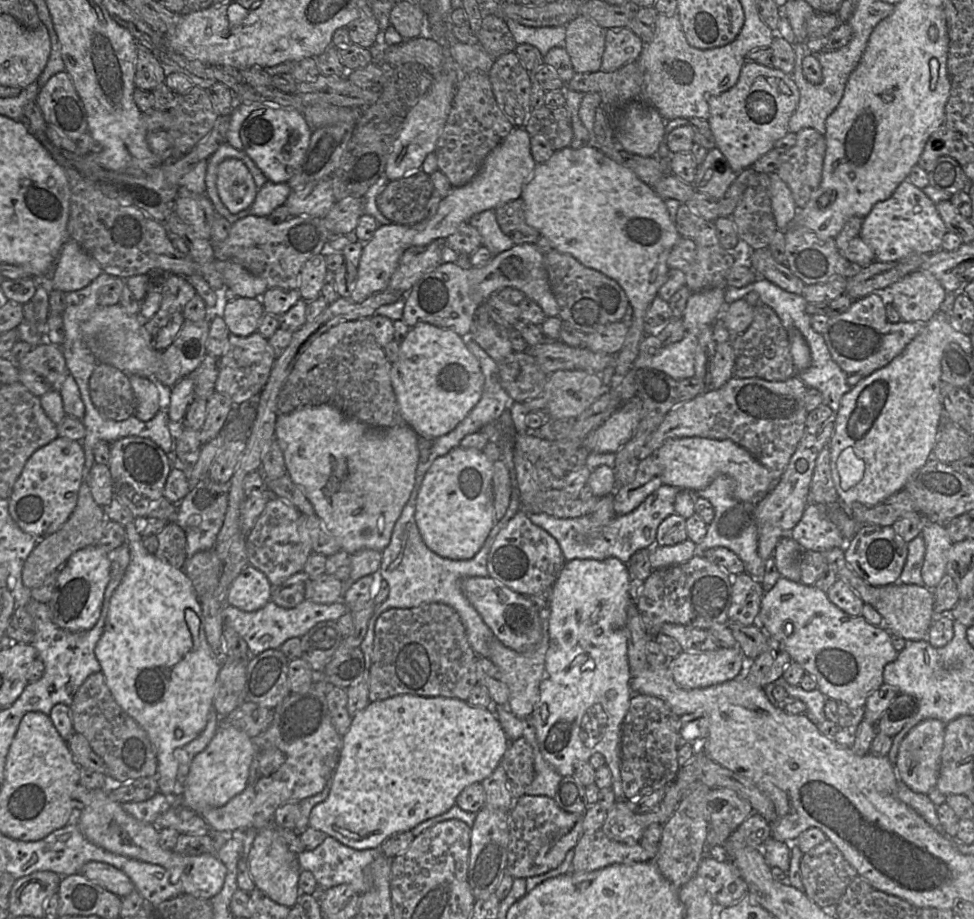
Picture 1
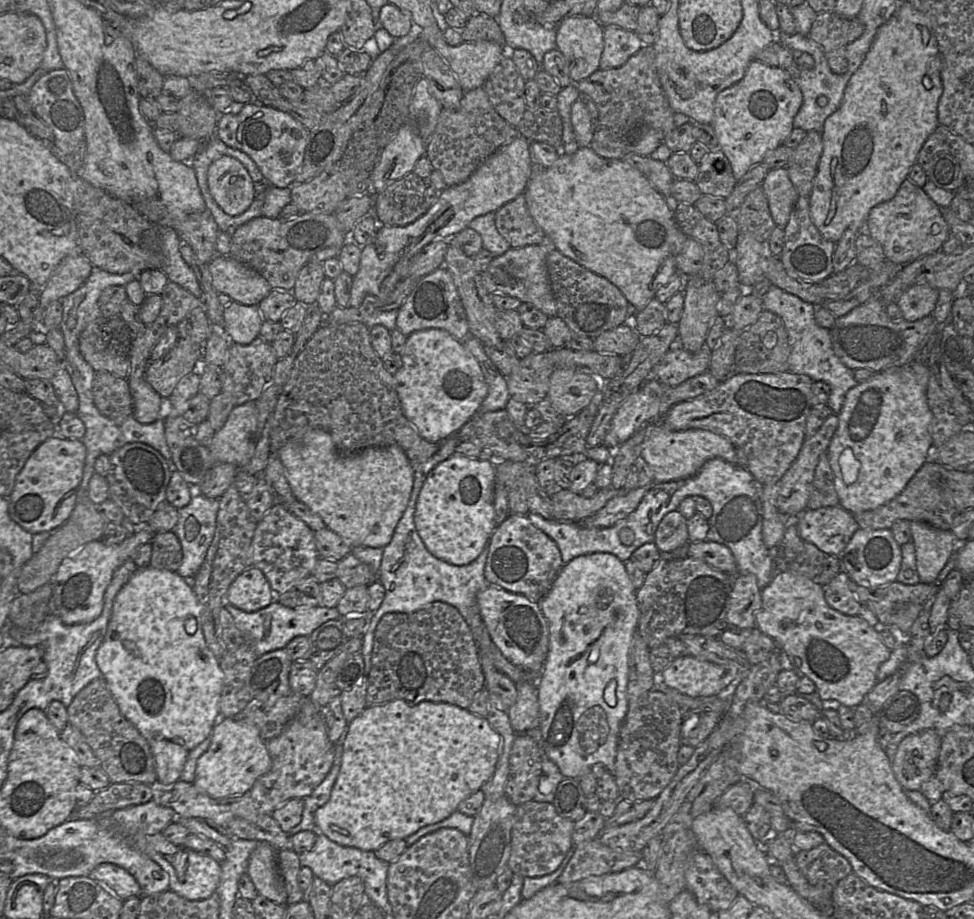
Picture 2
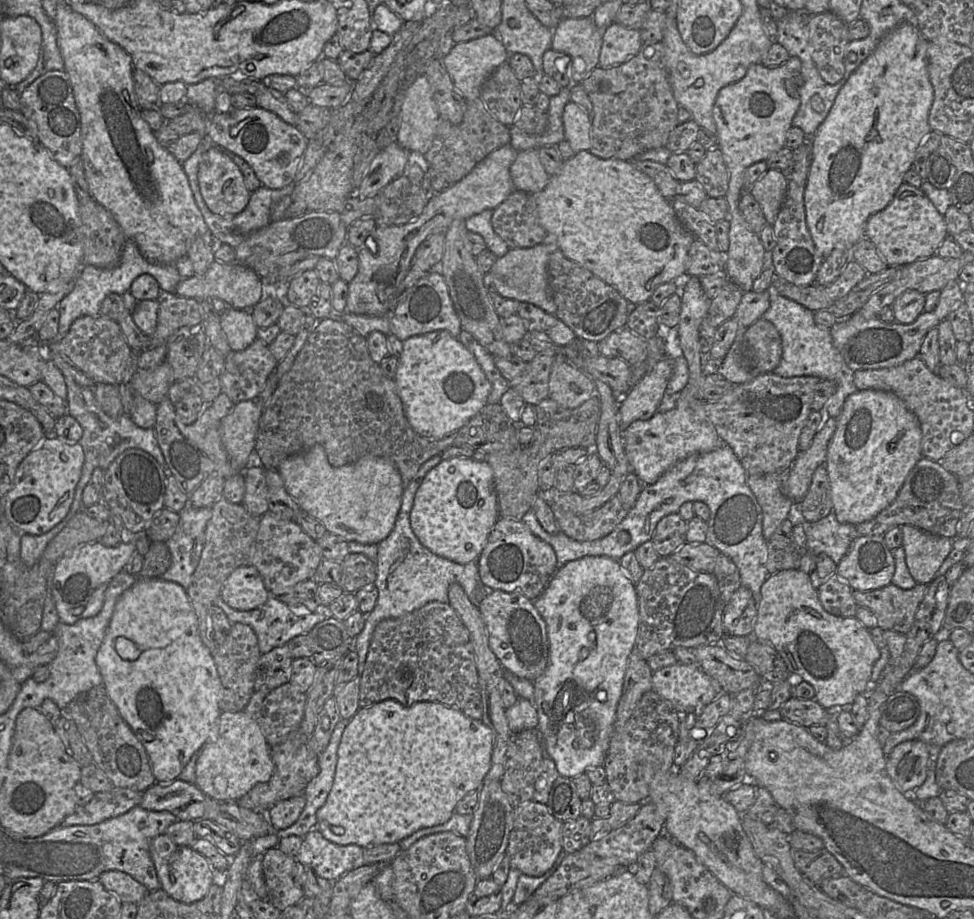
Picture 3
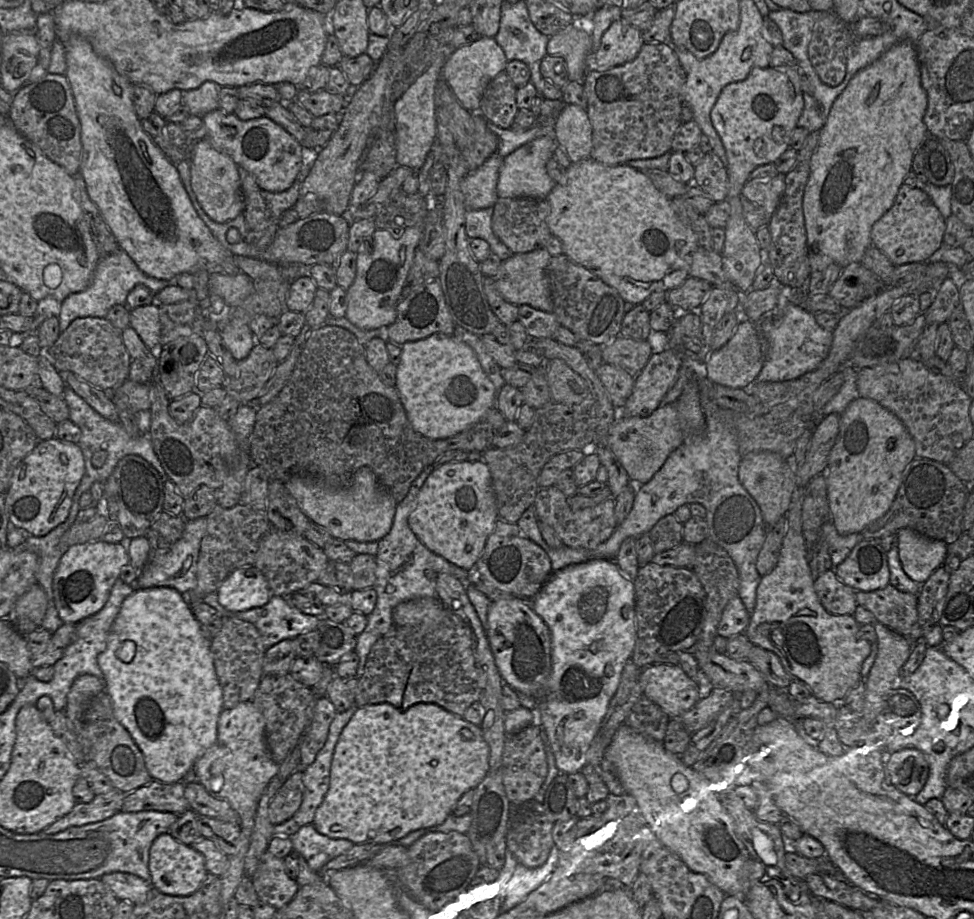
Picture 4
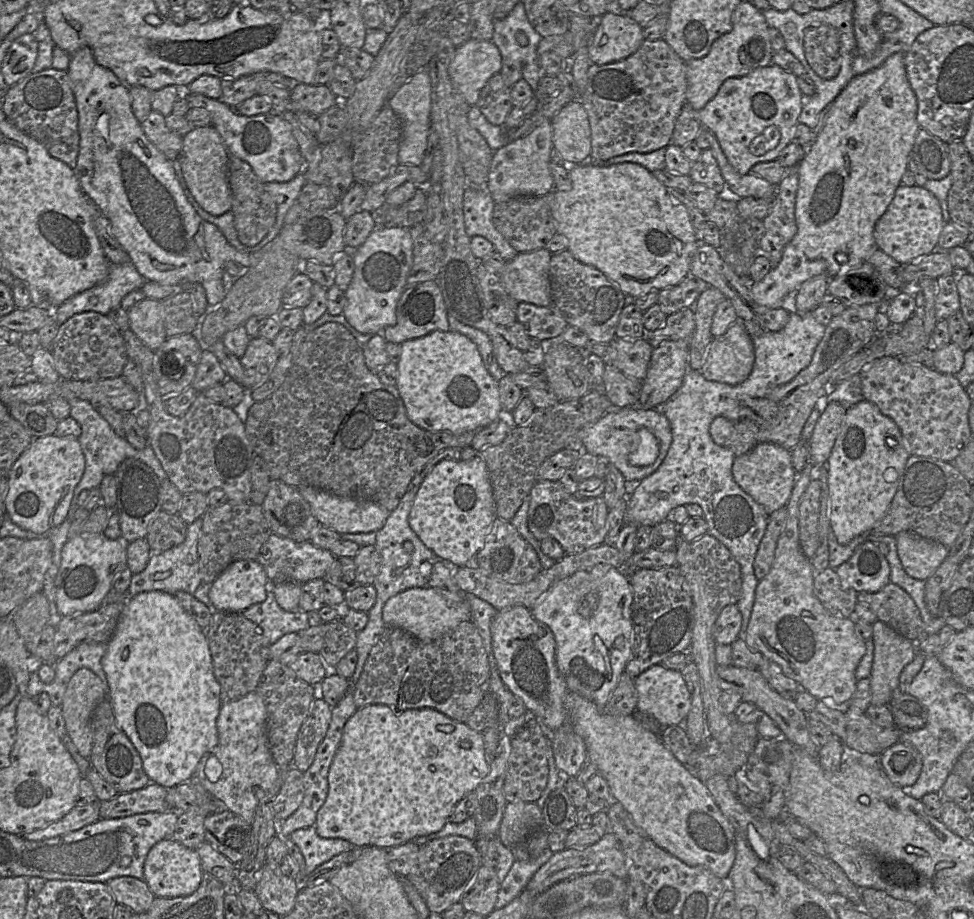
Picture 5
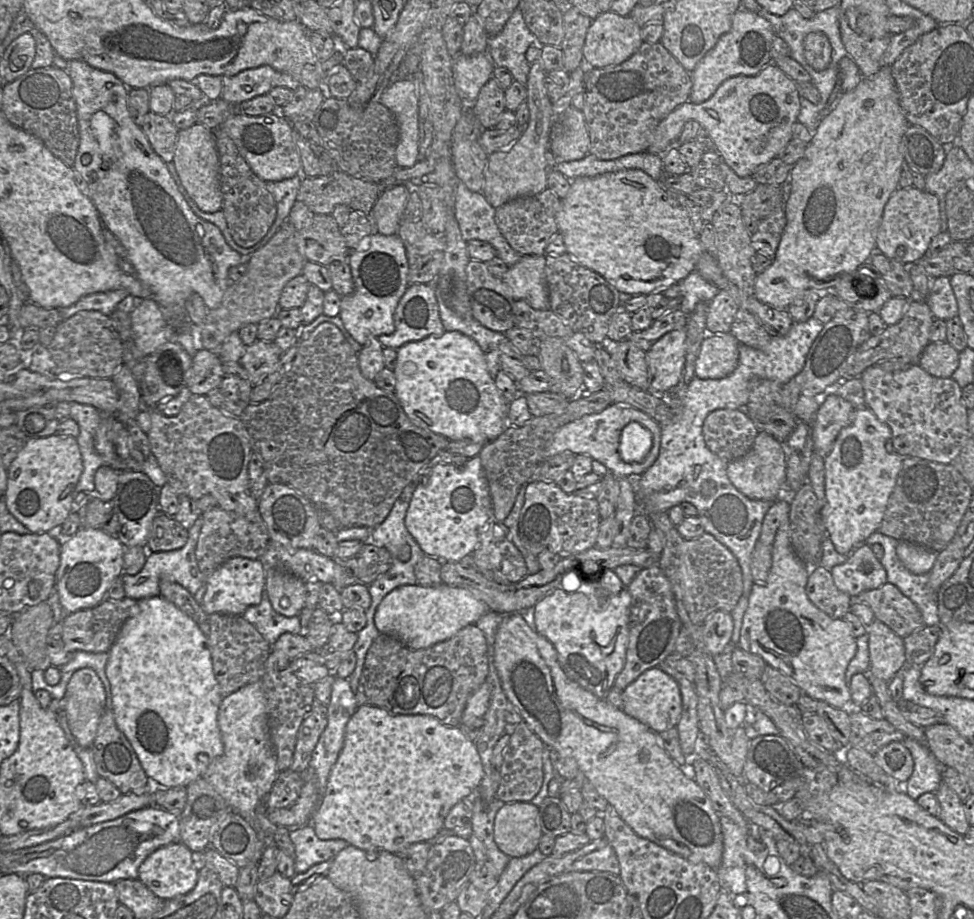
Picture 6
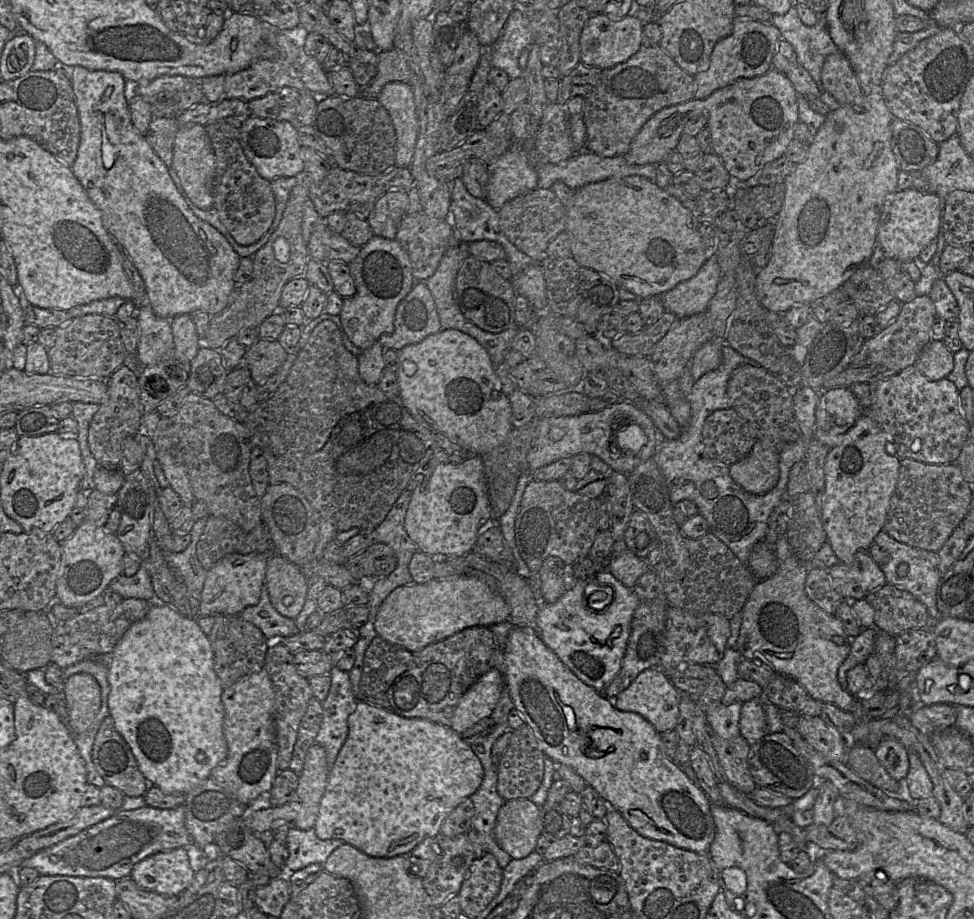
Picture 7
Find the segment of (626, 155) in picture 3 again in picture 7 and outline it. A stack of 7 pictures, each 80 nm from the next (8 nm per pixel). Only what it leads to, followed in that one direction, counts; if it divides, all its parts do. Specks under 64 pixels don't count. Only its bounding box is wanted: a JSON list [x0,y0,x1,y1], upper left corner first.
[582,45,694,157]

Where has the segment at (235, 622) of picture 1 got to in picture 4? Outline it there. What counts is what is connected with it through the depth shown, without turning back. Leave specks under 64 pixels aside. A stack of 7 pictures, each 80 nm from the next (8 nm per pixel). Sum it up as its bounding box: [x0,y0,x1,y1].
[203,592,320,649]

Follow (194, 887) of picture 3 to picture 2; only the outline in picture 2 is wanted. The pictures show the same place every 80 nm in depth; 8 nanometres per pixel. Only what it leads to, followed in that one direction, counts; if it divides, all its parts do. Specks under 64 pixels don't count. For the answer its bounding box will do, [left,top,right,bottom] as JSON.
[133,833,221,900]

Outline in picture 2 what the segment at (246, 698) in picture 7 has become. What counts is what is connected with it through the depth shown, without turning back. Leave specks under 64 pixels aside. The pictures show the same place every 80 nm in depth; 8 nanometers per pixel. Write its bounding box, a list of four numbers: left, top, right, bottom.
[194,715,272,799]

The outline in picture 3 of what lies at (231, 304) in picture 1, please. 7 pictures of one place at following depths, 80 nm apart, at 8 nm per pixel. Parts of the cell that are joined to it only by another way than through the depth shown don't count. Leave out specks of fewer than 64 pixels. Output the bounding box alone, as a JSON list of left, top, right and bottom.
[221,307,258,351]

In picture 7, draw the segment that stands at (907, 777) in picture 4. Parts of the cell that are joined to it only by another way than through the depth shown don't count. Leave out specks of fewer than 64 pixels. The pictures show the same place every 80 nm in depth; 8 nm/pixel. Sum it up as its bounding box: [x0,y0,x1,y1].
[874,739,909,780]

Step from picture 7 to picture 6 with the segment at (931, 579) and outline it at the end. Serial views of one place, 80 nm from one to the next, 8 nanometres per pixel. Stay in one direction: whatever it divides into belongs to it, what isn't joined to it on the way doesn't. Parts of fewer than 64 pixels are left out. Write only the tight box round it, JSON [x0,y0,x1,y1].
[865,532,941,626]

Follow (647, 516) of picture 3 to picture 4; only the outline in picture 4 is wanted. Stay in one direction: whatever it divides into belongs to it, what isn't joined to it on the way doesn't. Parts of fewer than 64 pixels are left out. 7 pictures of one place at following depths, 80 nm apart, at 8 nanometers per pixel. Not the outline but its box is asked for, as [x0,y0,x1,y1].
[517,378,767,615]

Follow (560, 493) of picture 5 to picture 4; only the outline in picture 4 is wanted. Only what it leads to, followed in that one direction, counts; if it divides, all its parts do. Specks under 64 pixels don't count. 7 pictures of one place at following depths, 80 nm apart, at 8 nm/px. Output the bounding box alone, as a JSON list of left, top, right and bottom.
[533,485,618,549]

